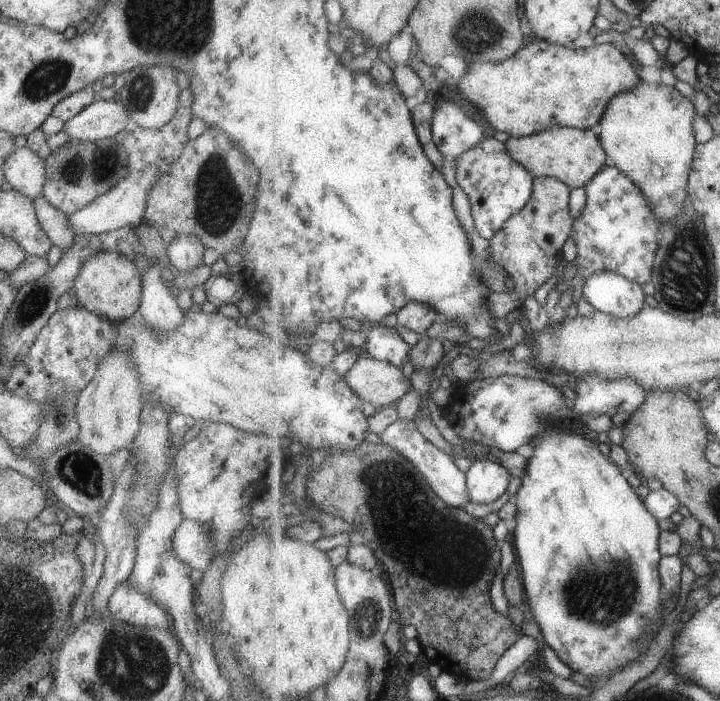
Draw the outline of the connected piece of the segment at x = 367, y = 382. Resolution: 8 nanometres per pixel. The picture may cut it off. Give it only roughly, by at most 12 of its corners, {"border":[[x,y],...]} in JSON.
{"border":[[371,356],[345,378],[364,401],[399,403],[413,390],[402,367]]}

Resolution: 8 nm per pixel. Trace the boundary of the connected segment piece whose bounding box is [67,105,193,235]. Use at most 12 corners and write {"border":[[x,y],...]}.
{"border":[[179,106],[123,140],[129,172],[67,216],[76,235],[143,223],[149,190],[181,156],[193,120]]}

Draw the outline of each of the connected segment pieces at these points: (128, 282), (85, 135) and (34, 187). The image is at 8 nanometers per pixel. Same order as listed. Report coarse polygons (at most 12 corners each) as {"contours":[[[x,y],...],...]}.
{"contours":[[[115,251],[81,265],[79,305],[116,324],[137,317],[142,274]],[[117,98],[100,100],[69,119],[76,141],[114,138],[132,120]],[[27,146],[3,163],[5,182],[24,197],[42,195],[45,160]]]}

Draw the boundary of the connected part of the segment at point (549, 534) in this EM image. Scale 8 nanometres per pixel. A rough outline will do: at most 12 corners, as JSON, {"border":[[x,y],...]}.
{"border":[[535,439],[513,539],[544,641],[612,676],[661,613],[659,519],[594,442]]}

